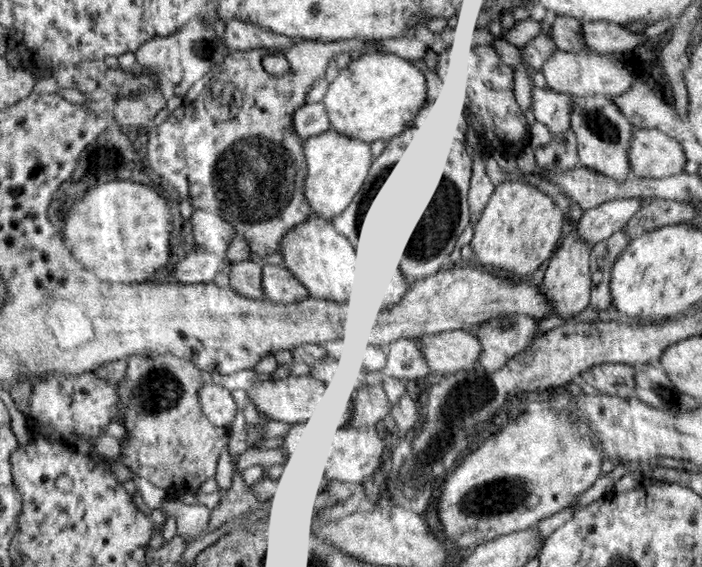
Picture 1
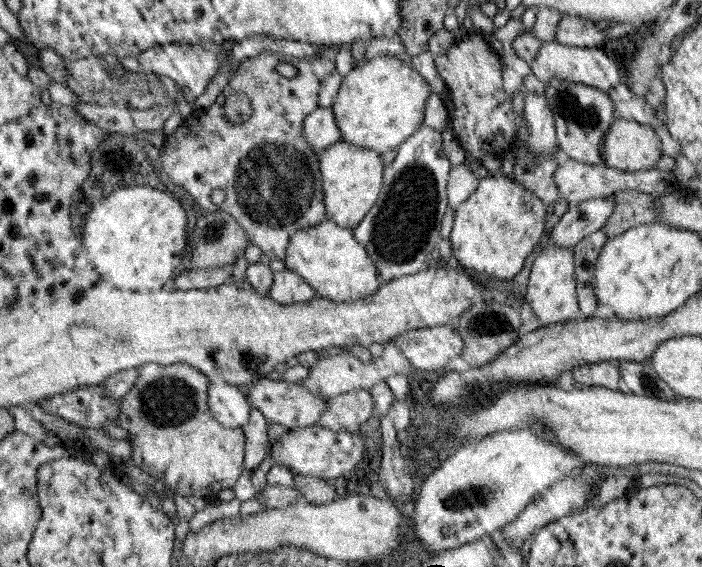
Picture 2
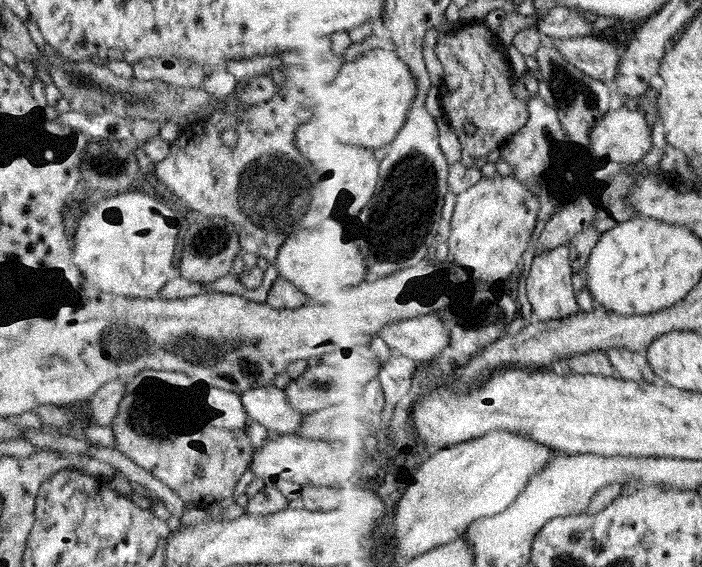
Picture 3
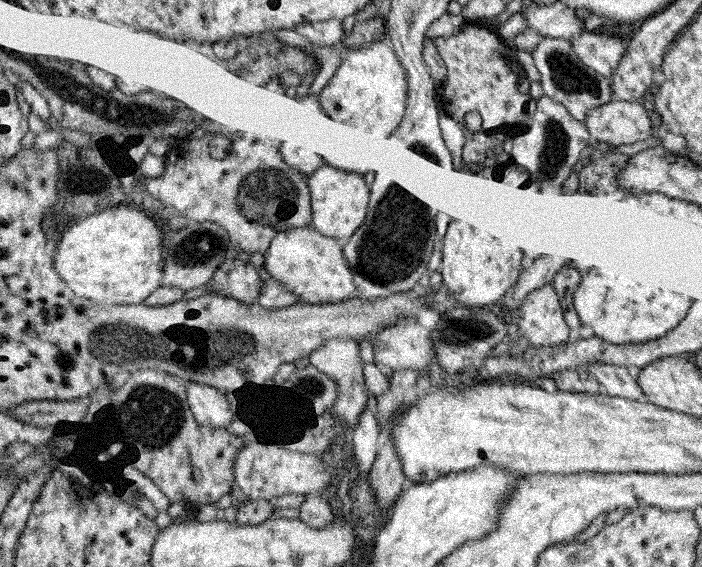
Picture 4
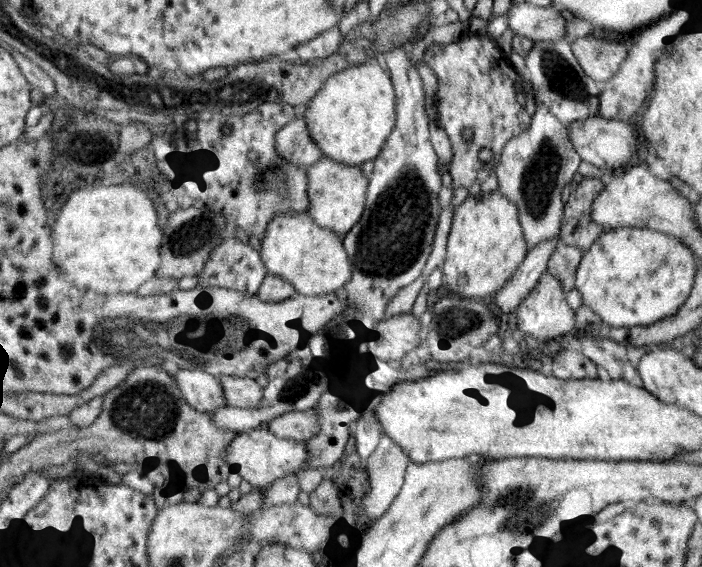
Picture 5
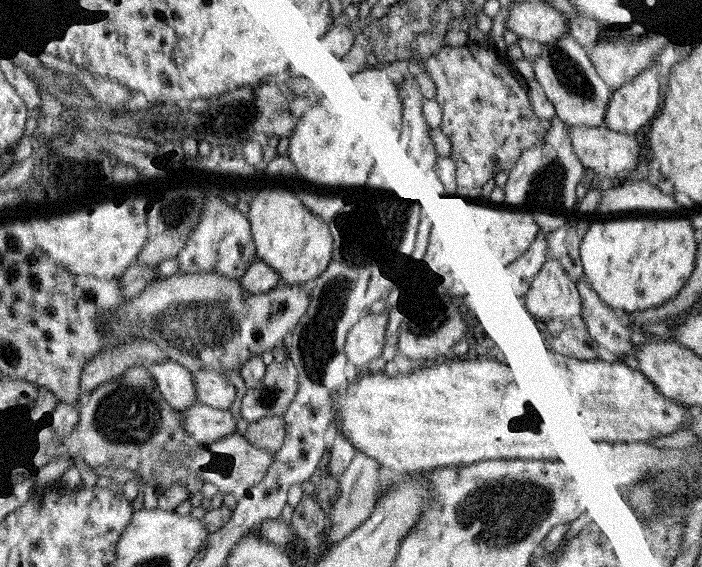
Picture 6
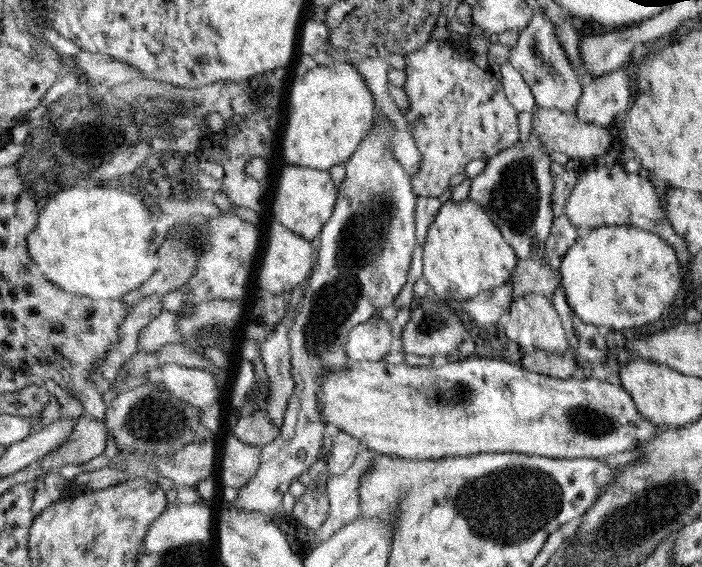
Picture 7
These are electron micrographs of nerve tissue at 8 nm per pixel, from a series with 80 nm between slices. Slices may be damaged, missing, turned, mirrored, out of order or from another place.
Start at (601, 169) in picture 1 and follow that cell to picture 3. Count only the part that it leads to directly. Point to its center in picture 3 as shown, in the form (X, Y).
(579, 100)

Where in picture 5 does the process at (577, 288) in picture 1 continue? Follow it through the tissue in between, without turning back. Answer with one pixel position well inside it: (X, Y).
(544, 313)

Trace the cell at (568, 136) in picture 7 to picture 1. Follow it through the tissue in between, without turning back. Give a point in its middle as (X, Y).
(653, 155)

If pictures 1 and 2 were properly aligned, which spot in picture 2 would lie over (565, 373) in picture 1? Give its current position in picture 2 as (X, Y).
(559, 371)

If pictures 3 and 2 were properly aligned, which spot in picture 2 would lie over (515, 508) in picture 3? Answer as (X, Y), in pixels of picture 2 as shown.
(516, 516)

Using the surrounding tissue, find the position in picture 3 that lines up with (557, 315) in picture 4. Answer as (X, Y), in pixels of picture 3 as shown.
(562, 289)

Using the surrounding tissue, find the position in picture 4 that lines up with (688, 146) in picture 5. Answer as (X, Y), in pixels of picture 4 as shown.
(695, 125)

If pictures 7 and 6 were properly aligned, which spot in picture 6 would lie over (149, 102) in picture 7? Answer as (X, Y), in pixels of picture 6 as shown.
(127, 128)

